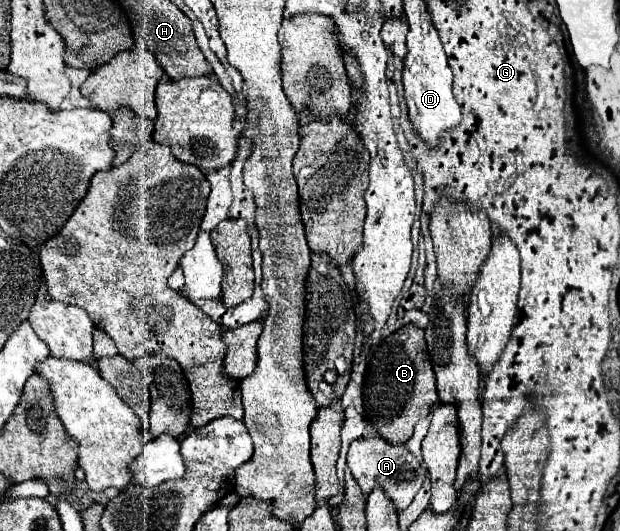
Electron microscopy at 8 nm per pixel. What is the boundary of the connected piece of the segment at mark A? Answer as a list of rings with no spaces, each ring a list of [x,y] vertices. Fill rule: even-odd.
[[[381,437],[355,439],[347,453],[347,465],[365,497],[373,491],[373,487],[383,487],[385,495],[391,499],[391,503],[395,503],[397,511],[403,511],[413,501],[425,479],[425,471],[421,469],[417,457],[413,457],[403,445],[391,445]]]

